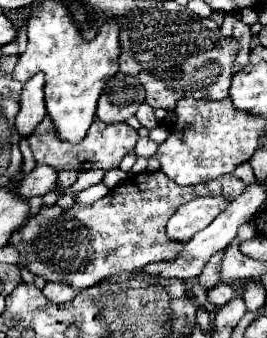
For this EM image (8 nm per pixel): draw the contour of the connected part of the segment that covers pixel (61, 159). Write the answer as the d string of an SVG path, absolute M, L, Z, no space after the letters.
M46 116L42 120L42 124L34 130L34 134L28 138L30 142L30 150L36 158L38 164L48 164L57 171L62 170L112 170L118 168L120 160L134 150L134 144L138 142L138 132L134 128L130 128L128 124L104 124L100 120L94 120L94 124L90 126L86 138L78 144L70 144L64 140L58 140L56 132L54 132L54 124L52 120Z

